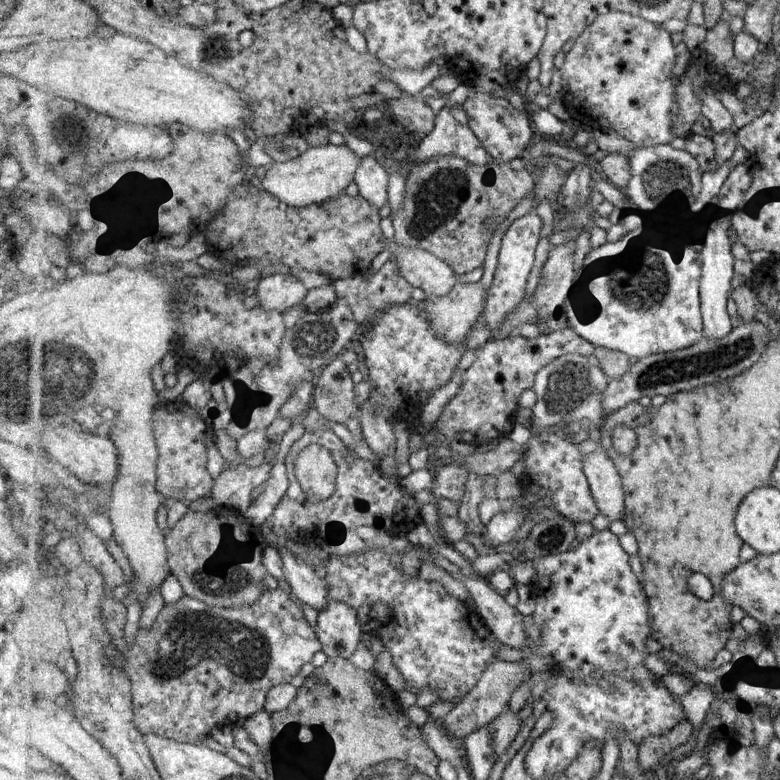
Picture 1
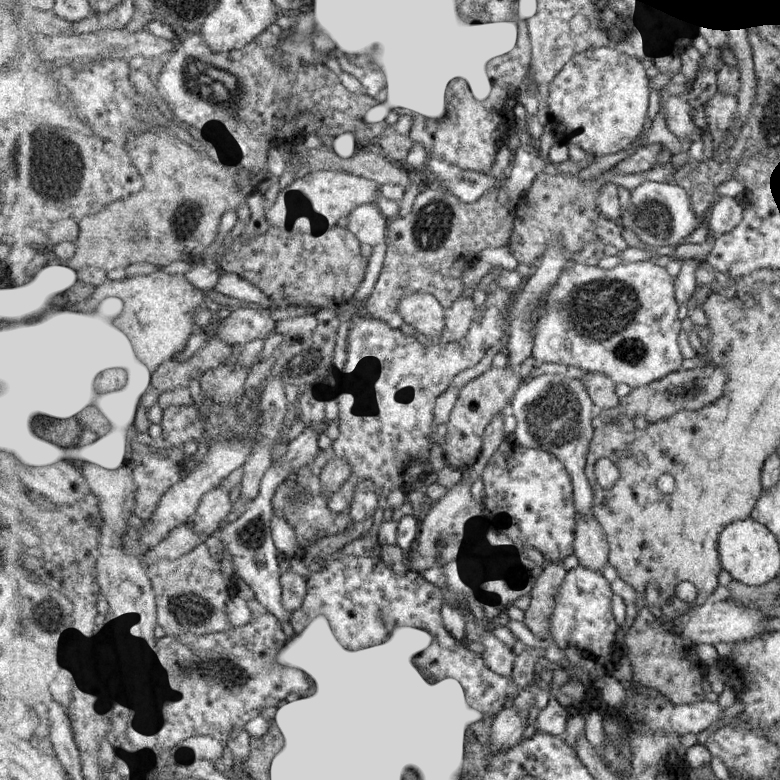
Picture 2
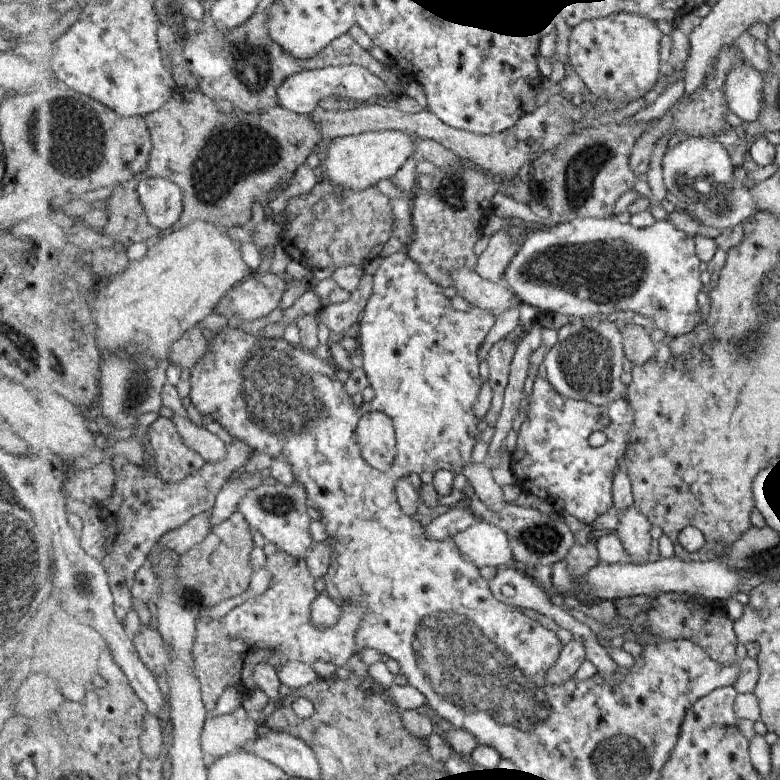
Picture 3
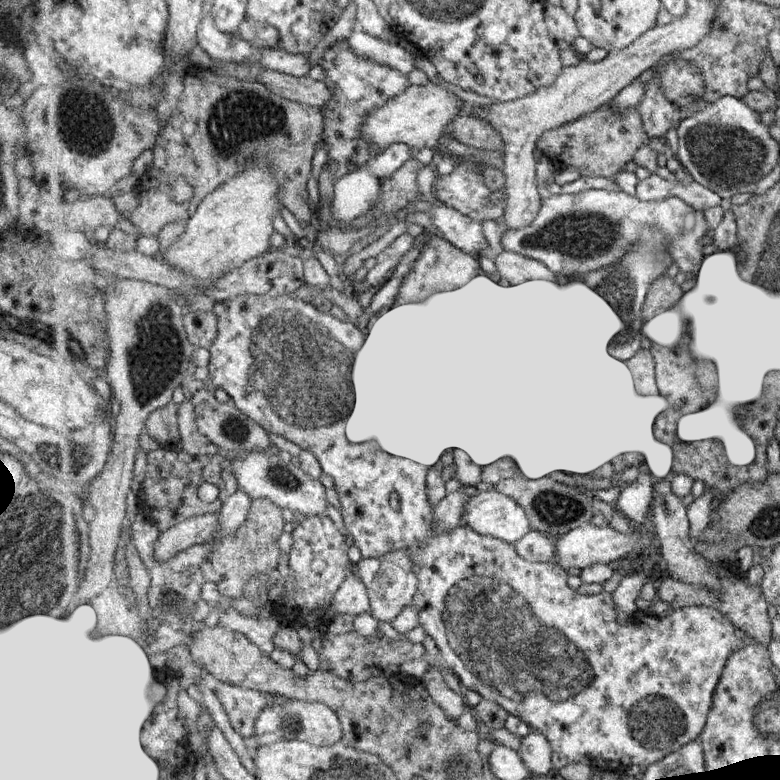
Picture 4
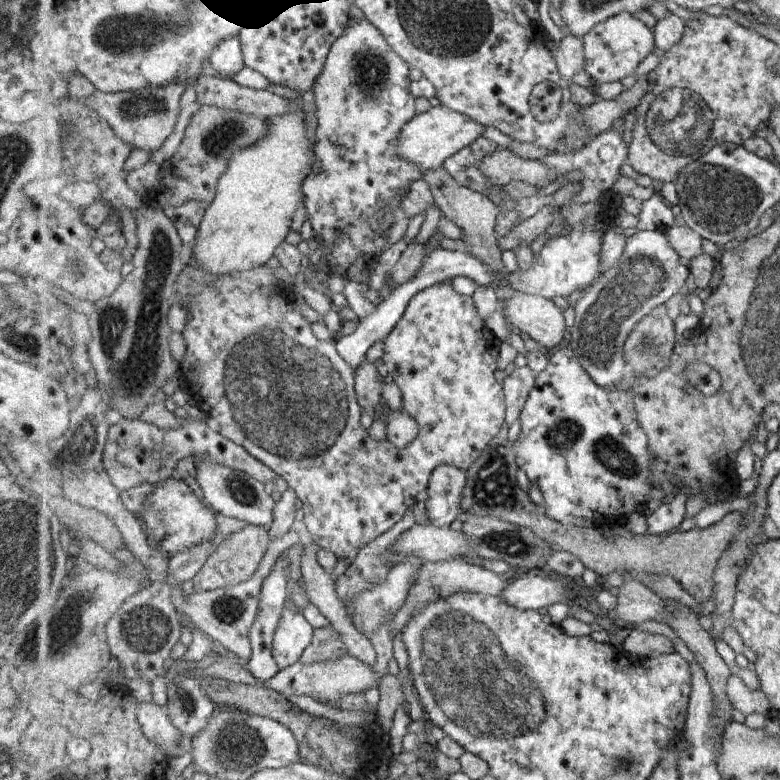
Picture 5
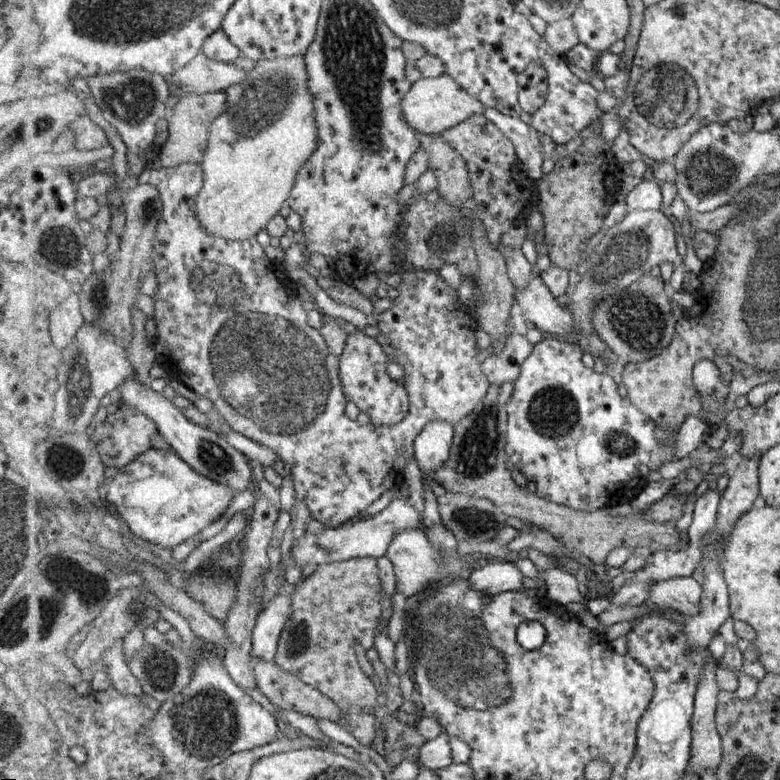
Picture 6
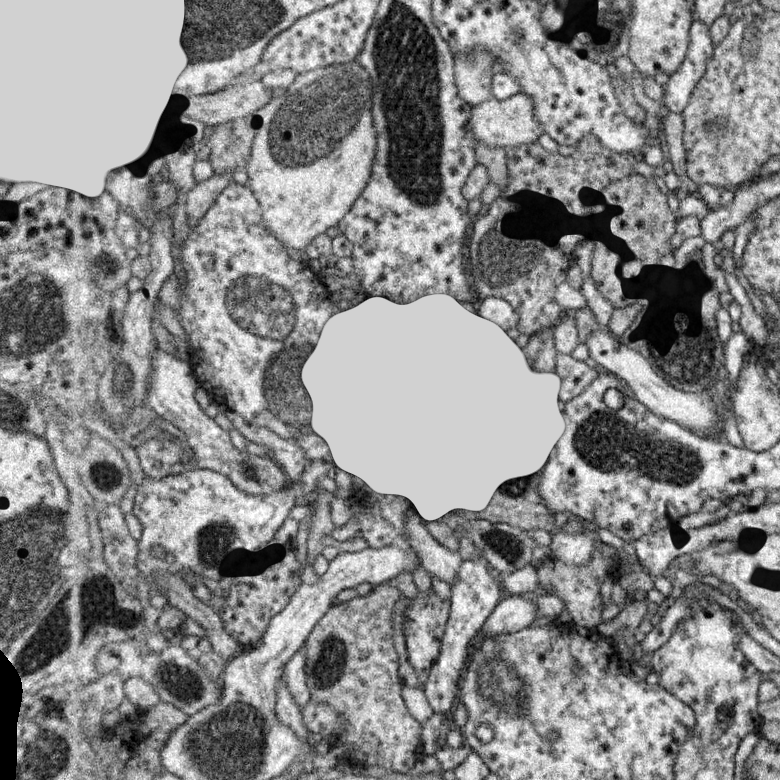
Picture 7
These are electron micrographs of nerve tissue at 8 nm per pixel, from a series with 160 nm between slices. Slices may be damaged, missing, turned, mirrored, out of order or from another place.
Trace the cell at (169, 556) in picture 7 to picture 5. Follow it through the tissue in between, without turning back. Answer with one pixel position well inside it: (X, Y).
(175, 517)

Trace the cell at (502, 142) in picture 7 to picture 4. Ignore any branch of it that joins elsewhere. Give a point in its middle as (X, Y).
(419, 118)

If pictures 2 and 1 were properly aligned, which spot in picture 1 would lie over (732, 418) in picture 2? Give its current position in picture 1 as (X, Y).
(752, 386)

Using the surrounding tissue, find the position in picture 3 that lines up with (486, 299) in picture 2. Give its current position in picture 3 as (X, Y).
(510, 259)

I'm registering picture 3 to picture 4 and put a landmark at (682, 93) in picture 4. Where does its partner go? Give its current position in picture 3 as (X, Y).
(675, 133)

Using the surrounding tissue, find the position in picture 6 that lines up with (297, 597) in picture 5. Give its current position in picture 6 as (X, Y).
(285, 576)

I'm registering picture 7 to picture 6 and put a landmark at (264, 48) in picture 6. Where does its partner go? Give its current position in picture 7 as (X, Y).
(312, 71)

